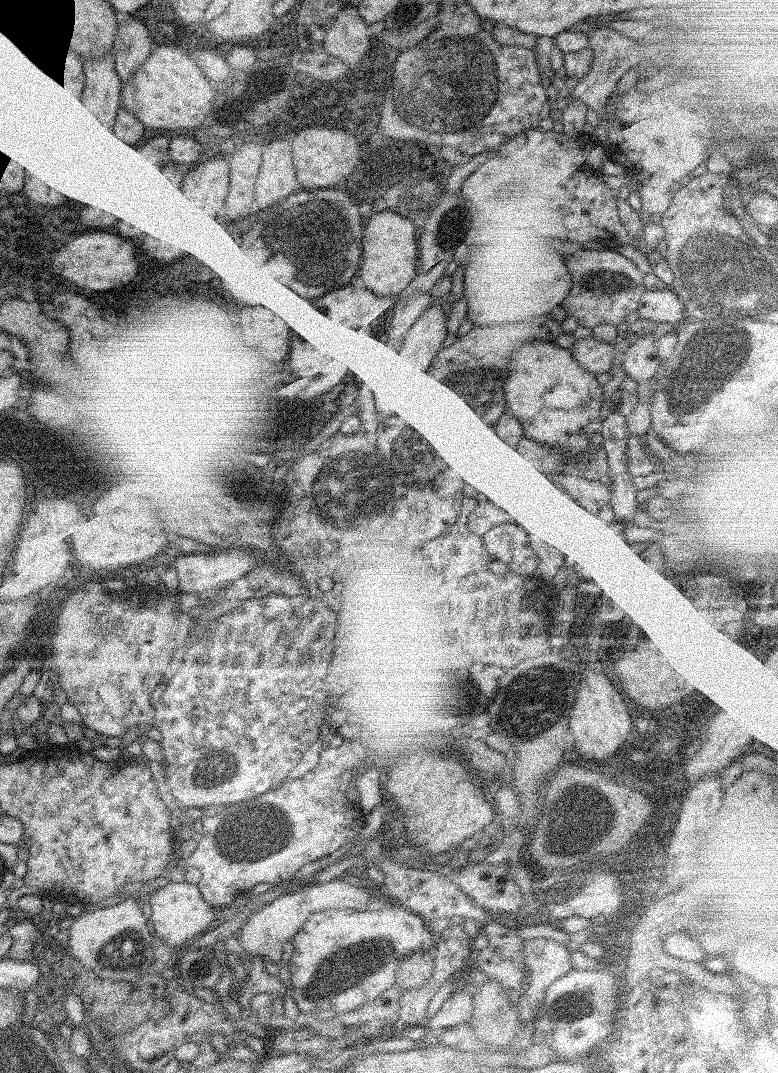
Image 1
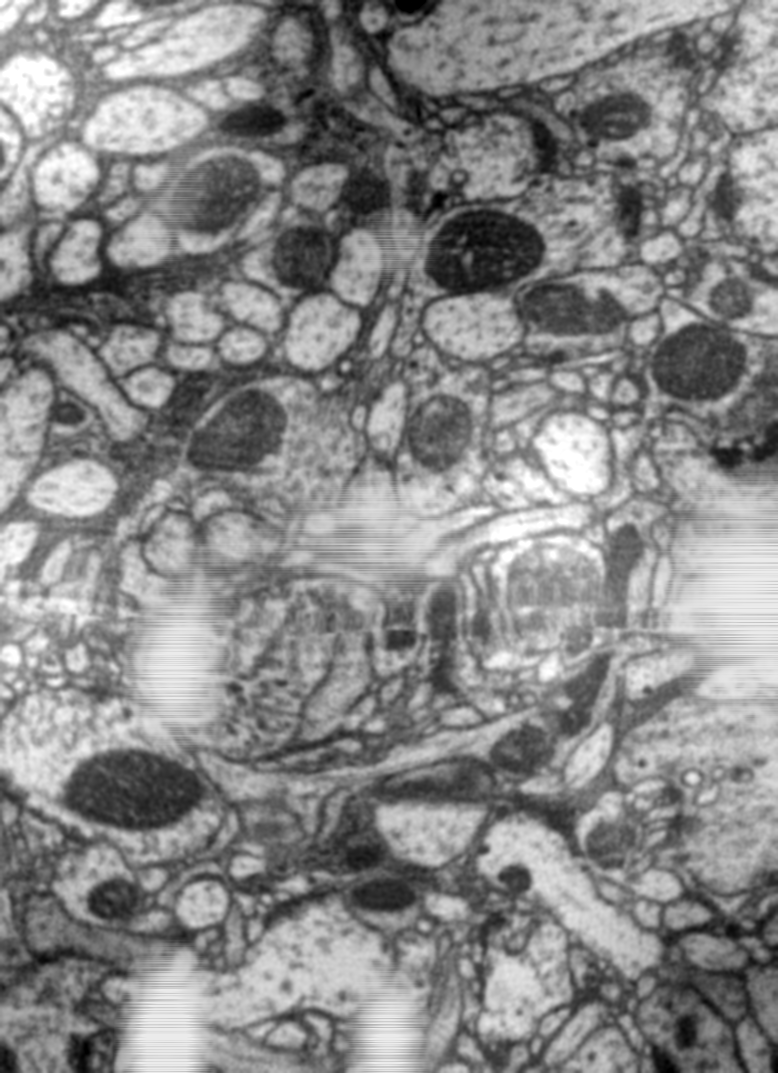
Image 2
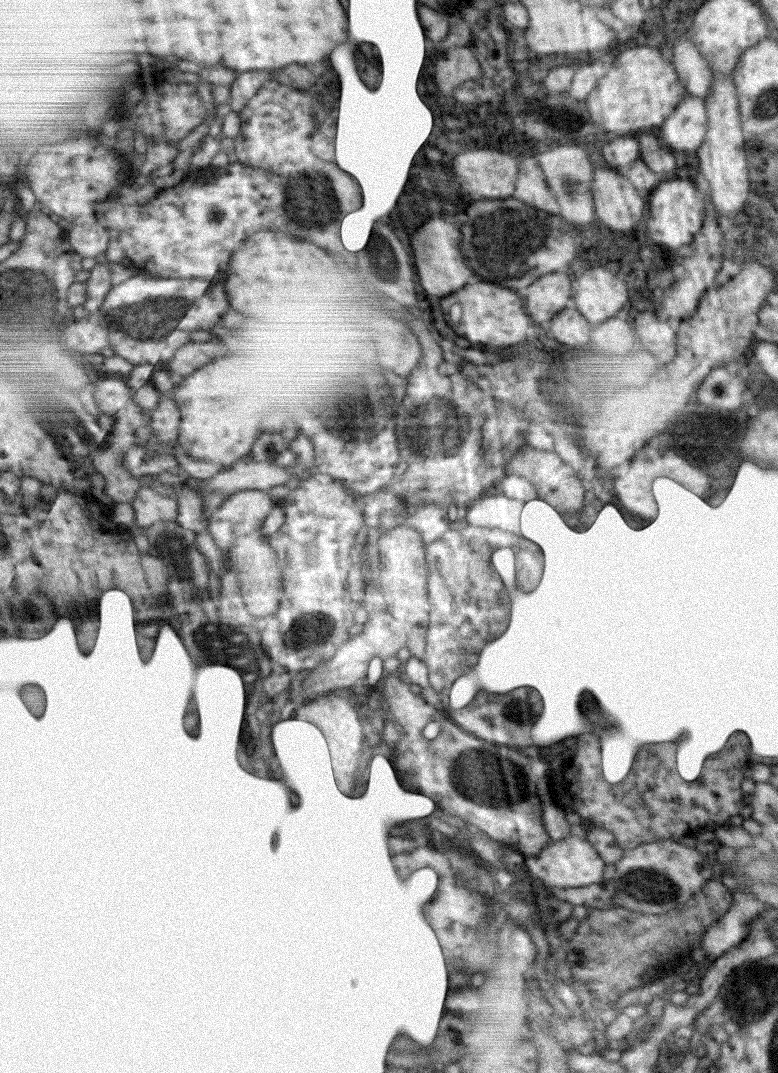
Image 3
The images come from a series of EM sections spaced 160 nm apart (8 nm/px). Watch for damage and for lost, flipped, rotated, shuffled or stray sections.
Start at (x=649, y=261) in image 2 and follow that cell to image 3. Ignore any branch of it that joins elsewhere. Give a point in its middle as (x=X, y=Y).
(x=74, y=176)

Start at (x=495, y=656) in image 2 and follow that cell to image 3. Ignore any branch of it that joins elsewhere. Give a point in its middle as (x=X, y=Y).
(x=238, y=522)

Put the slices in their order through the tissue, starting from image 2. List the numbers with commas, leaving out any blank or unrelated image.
2, 3, 1

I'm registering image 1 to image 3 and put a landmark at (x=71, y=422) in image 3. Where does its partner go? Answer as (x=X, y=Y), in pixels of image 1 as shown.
(x=675, y=391)

